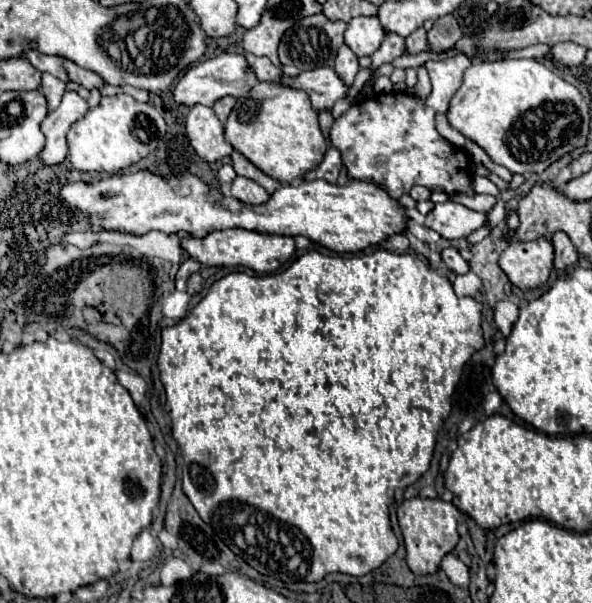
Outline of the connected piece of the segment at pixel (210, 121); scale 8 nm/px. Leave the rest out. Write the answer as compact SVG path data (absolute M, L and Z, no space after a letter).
M194 105L186 117L186 135L194 151L208 163L220 161L232 153L232 145L224 139L224 125L218 121L212 107Z

